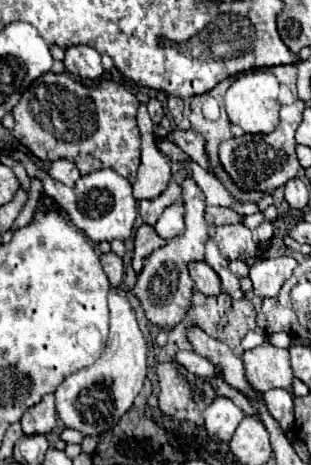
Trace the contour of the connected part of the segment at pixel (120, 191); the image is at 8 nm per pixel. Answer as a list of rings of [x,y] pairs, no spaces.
[[[110,168],[96,170],[92,174],[86,174],[74,182],[74,186],[64,186],[60,182],[50,184],[50,176],[46,174],[40,178],[44,184],[44,194],[50,196],[60,204],[60,208],[68,214],[72,224],[84,232],[92,242],[112,242],[112,240],[126,240],[132,236],[134,230],[134,220],[138,214],[138,202],[132,196],[132,184],[118,176]]]

